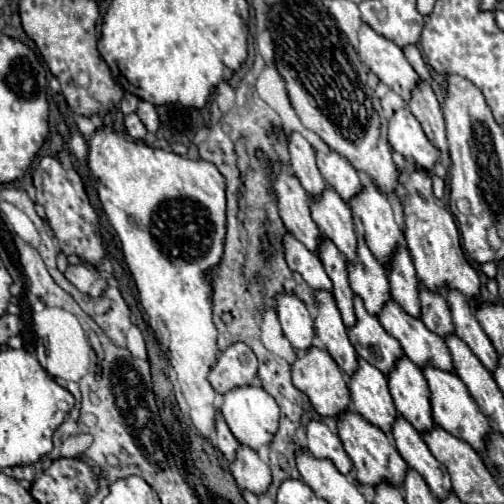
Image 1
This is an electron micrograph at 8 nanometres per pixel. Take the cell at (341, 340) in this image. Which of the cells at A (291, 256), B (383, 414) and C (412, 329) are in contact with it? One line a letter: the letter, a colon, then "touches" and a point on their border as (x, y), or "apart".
A: touches (323, 288)
B: touches (356, 366)
C: apart

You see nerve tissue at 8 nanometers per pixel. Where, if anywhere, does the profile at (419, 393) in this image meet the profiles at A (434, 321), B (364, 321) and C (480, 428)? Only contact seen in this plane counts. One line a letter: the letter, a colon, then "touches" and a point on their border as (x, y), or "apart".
A: apart
B: touches (394, 362)
C: touches (429, 395)

